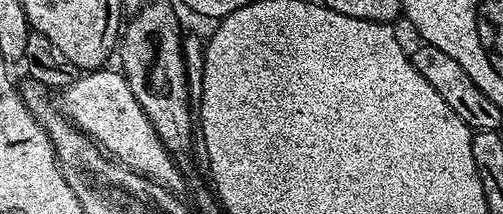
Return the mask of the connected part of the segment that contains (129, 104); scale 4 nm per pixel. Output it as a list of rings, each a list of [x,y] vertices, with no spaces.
[[[117,70],[105,71],[86,71],[65,87],[60,93],[61,100],[59,96],[64,115],[79,131],[100,144],[114,160],[151,178],[156,184],[162,184],[174,194],[184,193],[182,169],[177,167],[176,160],[163,146],[159,134],[155,134],[155,126],[151,126],[147,114],[143,114],[143,106],[139,106],[135,94],[131,94],[124,75]]]

